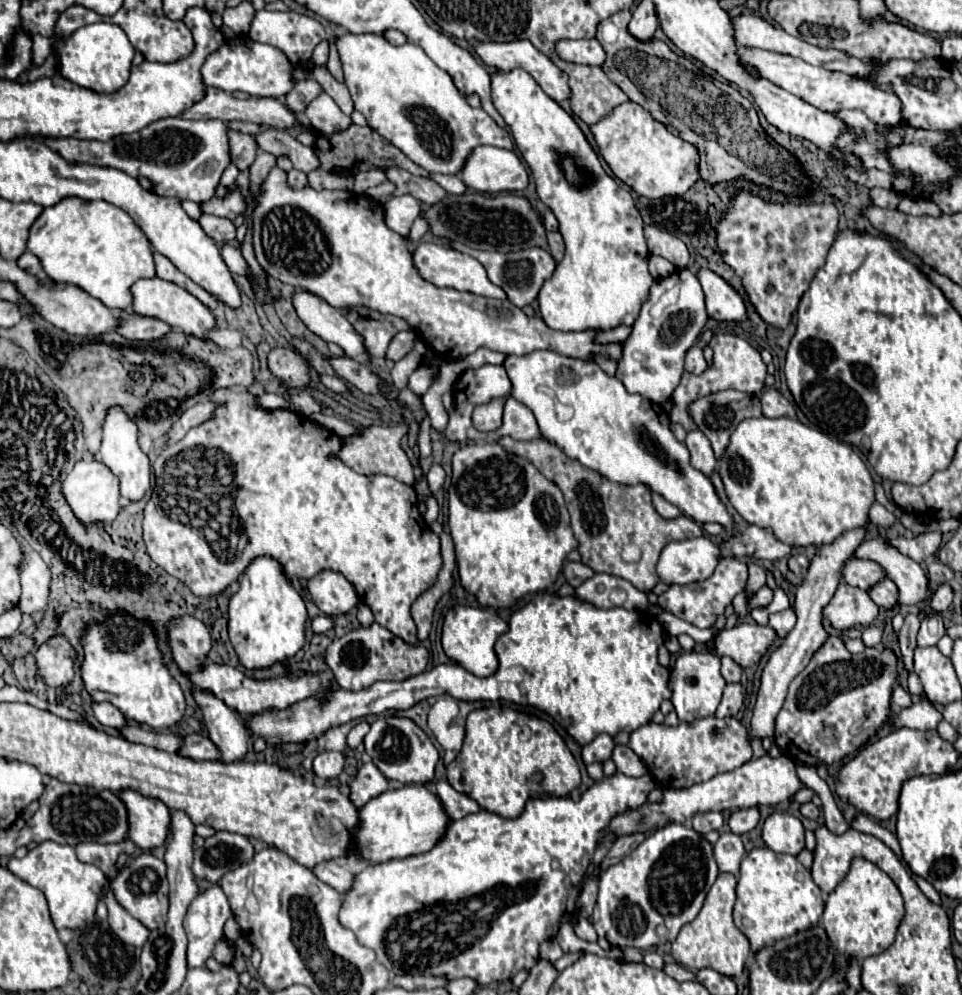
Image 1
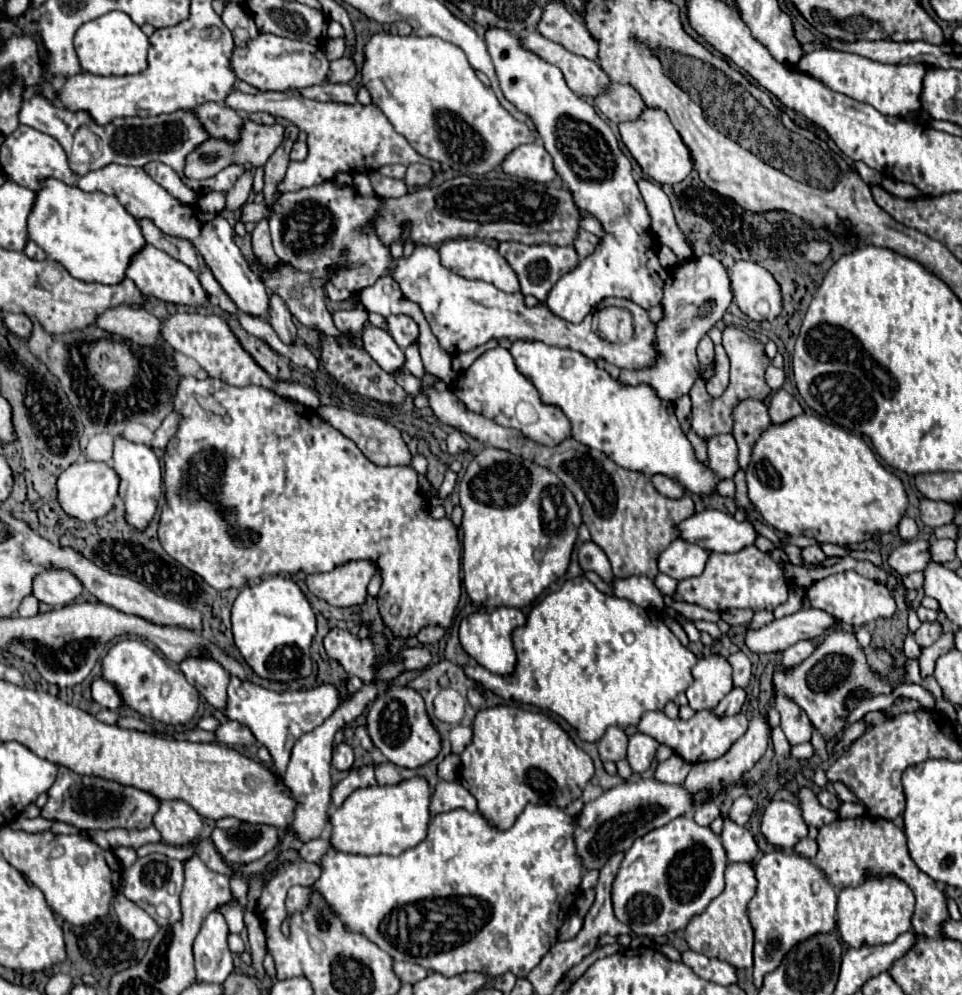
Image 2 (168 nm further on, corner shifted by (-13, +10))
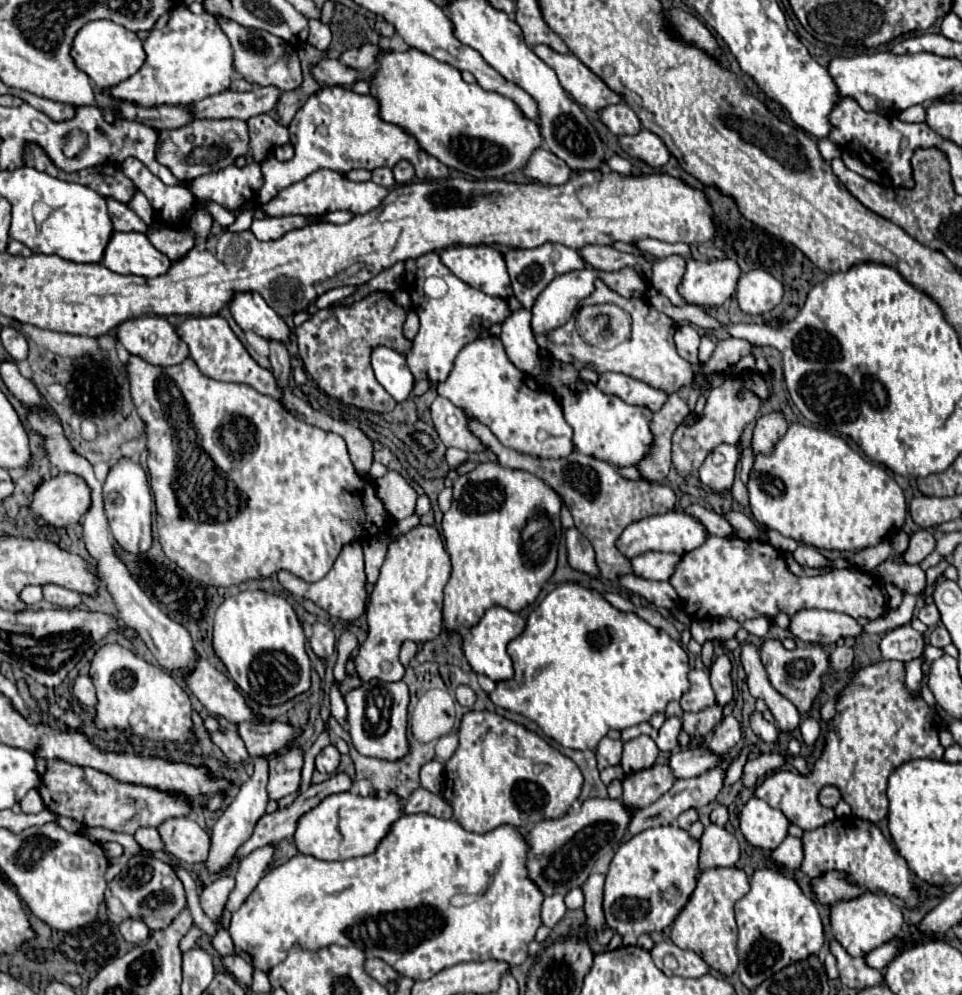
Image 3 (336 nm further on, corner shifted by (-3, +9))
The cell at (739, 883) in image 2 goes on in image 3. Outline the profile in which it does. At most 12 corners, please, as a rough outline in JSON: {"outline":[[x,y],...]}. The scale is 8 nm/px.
{"outline":[[737,867],[703,871],[671,941],[711,969],[739,963],[733,905],[749,891]]}

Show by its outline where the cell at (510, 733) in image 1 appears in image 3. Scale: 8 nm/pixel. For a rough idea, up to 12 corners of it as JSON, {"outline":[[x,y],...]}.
{"outline":[[469,711],[445,763],[465,831],[563,817],[583,775],[525,727]]}

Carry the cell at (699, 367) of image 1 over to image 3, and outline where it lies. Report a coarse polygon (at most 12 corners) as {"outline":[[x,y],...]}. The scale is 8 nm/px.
{"outline":[[691,325],[675,331],[677,353],[689,363],[699,363],[699,335]]}

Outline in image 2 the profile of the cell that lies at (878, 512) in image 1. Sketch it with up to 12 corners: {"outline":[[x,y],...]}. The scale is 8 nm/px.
{"outline":[[907,514],[899,522],[905,540],[917,536],[917,524]]}

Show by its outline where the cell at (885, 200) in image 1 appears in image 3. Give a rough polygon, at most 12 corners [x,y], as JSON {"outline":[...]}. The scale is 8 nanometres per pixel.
{"outline":[[819,139],[817,147],[825,161],[841,157],[837,145],[829,139]]}

